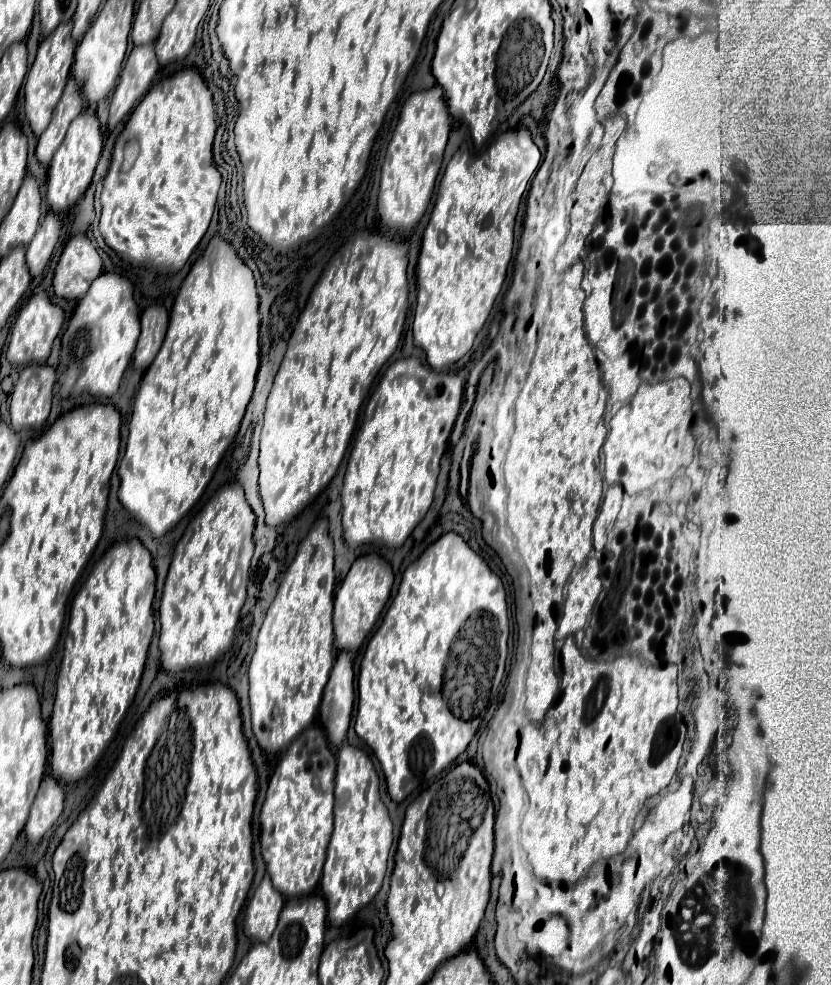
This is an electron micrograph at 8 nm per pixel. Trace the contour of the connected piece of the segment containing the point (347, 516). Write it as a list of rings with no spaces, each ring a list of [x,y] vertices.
[[[417,357],[399,359],[387,367],[377,389],[365,405],[363,423],[357,431],[347,463],[345,485],[341,491],[343,533],[347,545],[357,547],[379,540],[386,548],[400,548],[405,539],[413,533],[417,523],[425,517],[433,503],[433,493],[439,475],[439,459],[447,450],[453,423],[459,415],[463,387],[465,381],[459,375],[435,373],[423,367],[423,363]]]

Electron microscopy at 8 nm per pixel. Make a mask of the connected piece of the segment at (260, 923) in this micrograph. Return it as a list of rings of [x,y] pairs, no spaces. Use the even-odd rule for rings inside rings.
[[[265,875],[245,909],[245,935],[253,941],[269,941],[277,927],[283,905],[283,895],[271,885],[269,875]]]

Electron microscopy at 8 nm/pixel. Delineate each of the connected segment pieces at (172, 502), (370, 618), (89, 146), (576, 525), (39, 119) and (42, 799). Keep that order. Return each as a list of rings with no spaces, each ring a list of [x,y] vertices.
[[[215,235],[179,289],[163,347],[147,369],[135,395],[129,441],[119,465],[119,501],[129,513],[145,523],[155,537],[163,537],[173,529],[197,503],[225,449],[239,431],[259,369],[259,319],[251,269],[237,257],[235,249],[225,239]]]
[[[363,555],[351,565],[334,598],[333,630],[334,645],[337,649],[359,651],[359,647],[375,627],[377,619],[381,617],[381,611],[389,601],[391,585],[393,585],[391,565],[379,555]]]
[[[81,113],[69,127],[65,135],[65,143],[57,149],[51,165],[49,165],[49,177],[47,177],[47,201],[51,205],[51,211],[67,211],[71,209],[77,199],[87,191],[93,171],[97,167],[97,161],[101,157],[103,141],[101,141],[101,129],[99,119],[93,113]]]
[[[577,261],[569,271],[563,273],[559,285],[551,289],[551,307],[545,319],[545,325],[539,335],[539,347],[527,377],[527,383],[517,399],[515,413],[515,435],[511,439],[511,449],[505,461],[505,481],[509,487],[507,501],[507,525],[517,539],[519,553],[531,573],[531,597],[537,611],[537,623],[533,631],[531,645],[531,667],[527,675],[527,701],[525,709],[531,721],[543,721],[547,709],[559,693],[559,677],[555,673],[555,631],[557,615],[563,607],[563,587],[569,579],[569,573],[577,563],[583,563],[593,549],[591,527],[597,517],[597,509],[603,493],[603,477],[599,471],[599,451],[605,441],[607,429],[603,423],[605,411],[605,387],[599,375],[595,353],[583,331],[583,301],[585,291],[581,289],[583,263]]]
[[[61,23],[61,27],[57,27],[49,37],[45,37],[39,45],[35,63],[31,65],[29,73],[27,73],[27,81],[25,81],[25,113],[27,113],[27,121],[31,123],[31,129],[35,133],[35,137],[39,137],[45,127],[51,121],[51,113],[65,89],[69,71],[71,71],[71,63],[73,63],[73,53],[75,53],[75,41],[71,39],[71,29],[73,23]]]
[[[47,775],[31,805],[31,815],[25,825],[25,835],[31,845],[37,845],[43,839],[43,835],[55,825],[55,821],[63,813],[63,801],[63,785],[55,777]]]

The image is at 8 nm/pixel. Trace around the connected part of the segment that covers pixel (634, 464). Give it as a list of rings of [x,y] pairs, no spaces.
[[[685,377],[667,379],[655,385],[641,383],[635,397],[625,403],[611,419],[611,429],[603,447],[605,481],[619,483],[625,493],[637,495],[651,489],[657,481],[673,477],[693,461],[695,439],[691,435],[691,385]]]

